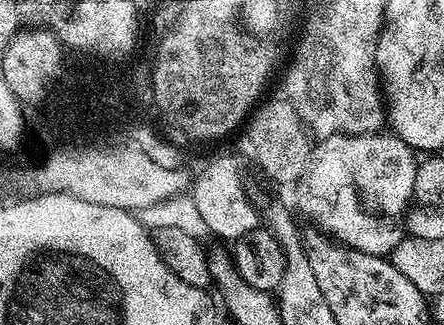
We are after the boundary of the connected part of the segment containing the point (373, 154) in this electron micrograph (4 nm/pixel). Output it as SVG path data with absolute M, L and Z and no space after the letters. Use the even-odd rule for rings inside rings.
M394 133L384 134L320 139L295 191L299 214L313 219L335 242L388 257L406 235L404 217L414 199L418 159L406 141Z

